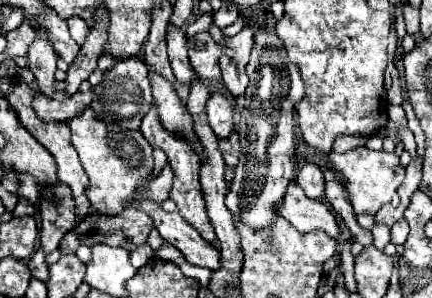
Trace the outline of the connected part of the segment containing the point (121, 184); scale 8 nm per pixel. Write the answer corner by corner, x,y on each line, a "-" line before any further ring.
87,107
83,115
69,119
69,127
71,127
71,143
73,143
75,151
79,153
79,159
81,159
81,165
83,165
85,173
89,175
89,195
87,195
89,201
103,215
121,213
123,203
129,201
135,195
137,185
141,185
153,173
153,167
155,167
155,161
153,161
153,155
151,155
153,147
147,143
147,139
139,131
125,131
115,123
97,121
97,115
93,113
91,107

